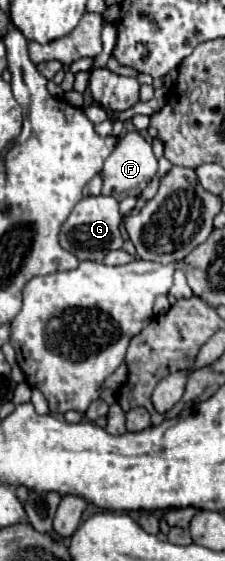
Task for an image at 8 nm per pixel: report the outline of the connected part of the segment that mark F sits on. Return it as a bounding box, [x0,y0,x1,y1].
[102,130,158,200]

